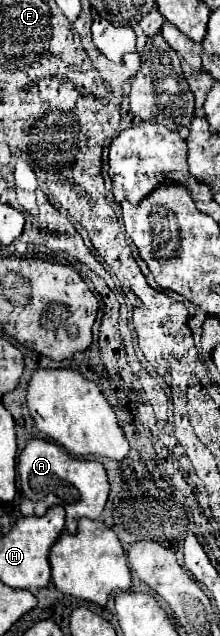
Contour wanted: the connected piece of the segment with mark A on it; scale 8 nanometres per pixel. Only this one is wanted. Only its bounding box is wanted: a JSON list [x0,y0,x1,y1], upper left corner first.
[18,440,110,534]

